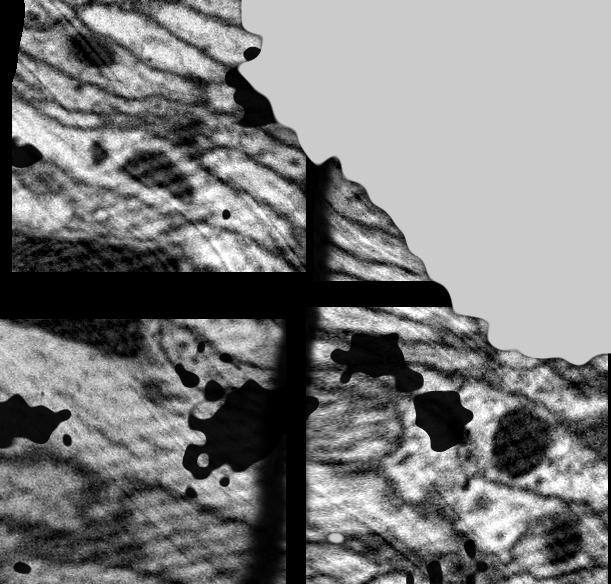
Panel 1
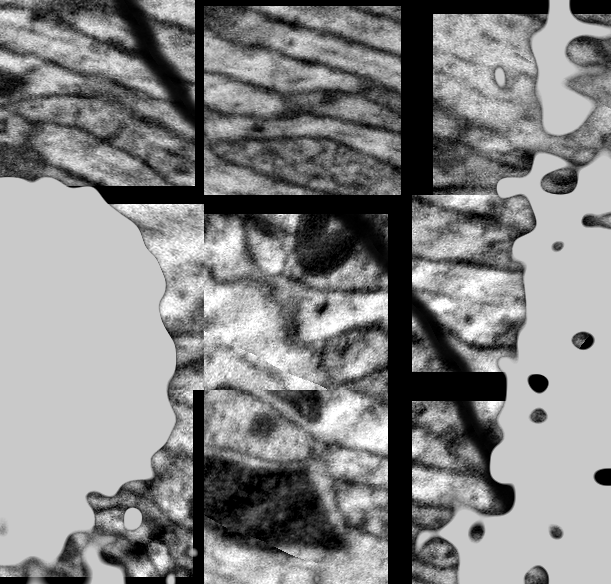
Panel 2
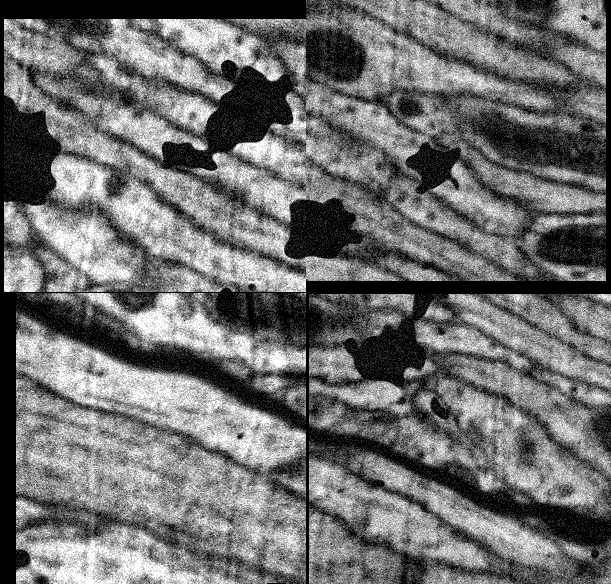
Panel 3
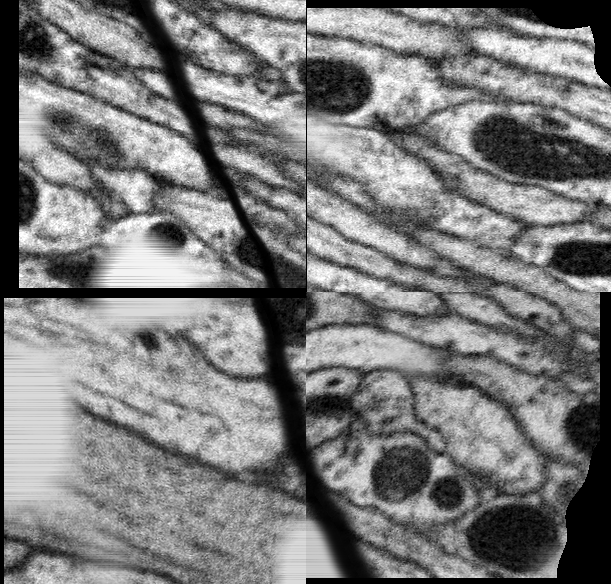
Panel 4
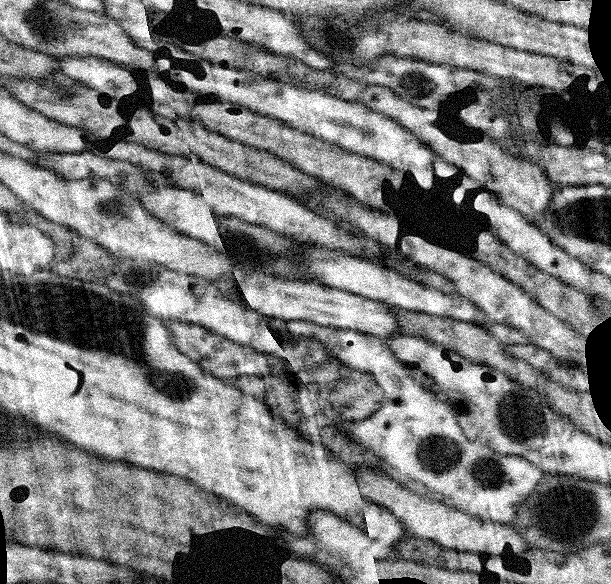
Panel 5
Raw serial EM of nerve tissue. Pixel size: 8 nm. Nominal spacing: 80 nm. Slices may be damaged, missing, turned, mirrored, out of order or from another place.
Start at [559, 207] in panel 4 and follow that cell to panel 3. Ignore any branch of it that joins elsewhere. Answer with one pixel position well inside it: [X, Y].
[543, 197]

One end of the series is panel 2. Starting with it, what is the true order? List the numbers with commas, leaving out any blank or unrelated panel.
2, 1, 5, 3, 4

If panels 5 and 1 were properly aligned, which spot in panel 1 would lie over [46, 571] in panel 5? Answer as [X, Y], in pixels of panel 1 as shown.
[42, 578]

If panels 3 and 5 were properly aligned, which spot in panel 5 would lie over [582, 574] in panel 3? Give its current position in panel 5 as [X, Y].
[558, 572]

